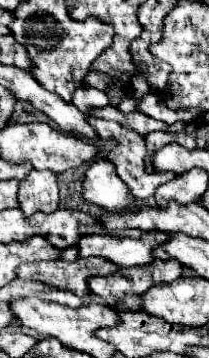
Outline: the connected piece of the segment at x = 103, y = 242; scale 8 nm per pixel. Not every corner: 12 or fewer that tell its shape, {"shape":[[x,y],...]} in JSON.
{"shape":[[163,232],[141,238],[87,234],[79,256],[101,256],[117,266],[149,264]]}

